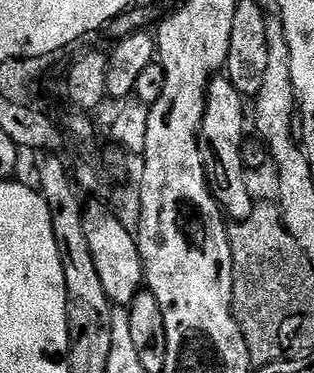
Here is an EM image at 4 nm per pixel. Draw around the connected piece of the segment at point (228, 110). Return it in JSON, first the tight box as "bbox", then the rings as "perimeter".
{"bbox":[201,77,256,222],"perimeter":[[[224,77],[214,78],[208,88],[201,132],[205,144],[212,147],[214,155],[212,171],[214,175],[215,173],[217,175],[217,179],[216,177],[214,179],[214,196],[216,196],[225,216],[233,222],[247,220],[256,204],[256,197],[252,195],[242,155],[244,131],[246,129],[243,102],[245,102],[243,95],[230,80]]]}

